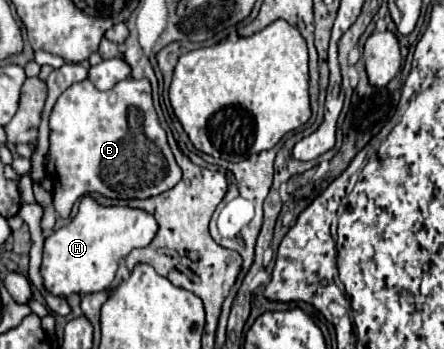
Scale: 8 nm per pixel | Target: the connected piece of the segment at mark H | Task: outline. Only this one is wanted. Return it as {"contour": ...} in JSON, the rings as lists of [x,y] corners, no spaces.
{"contour":[[[85,196],[79,204],[77,216],[63,228],[53,230],[51,236],[45,238],[43,244],[43,264],[41,264],[41,276],[45,290],[55,294],[55,296],[69,296],[73,292],[77,294],[91,294],[91,292],[101,292],[111,286],[115,280],[115,272],[119,268],[119,262],[135,248],[145,248],[151,244],[151,240],[157,234],[157,220],[153,214],[139,210],[139,208],[129,208],[129,206],[103,206],[95,198]]]}

